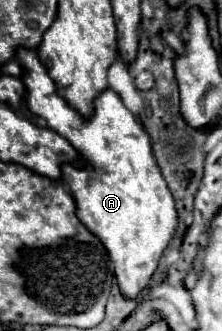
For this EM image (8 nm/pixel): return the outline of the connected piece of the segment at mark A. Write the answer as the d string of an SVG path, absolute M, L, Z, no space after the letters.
M19 49L17 59L25 69L21 79L27 87L29 109L43 117L47 125L63 135L87 161L85 169L63 165L63 183L75 199L75 213L81 223L97 235L109 251L123 297L135 299L149 285L179 225L175 201L155 163L149 135L113 89L105 89L103 95L95 99L95 115L83 119L55 93L55 83L35 51Z

